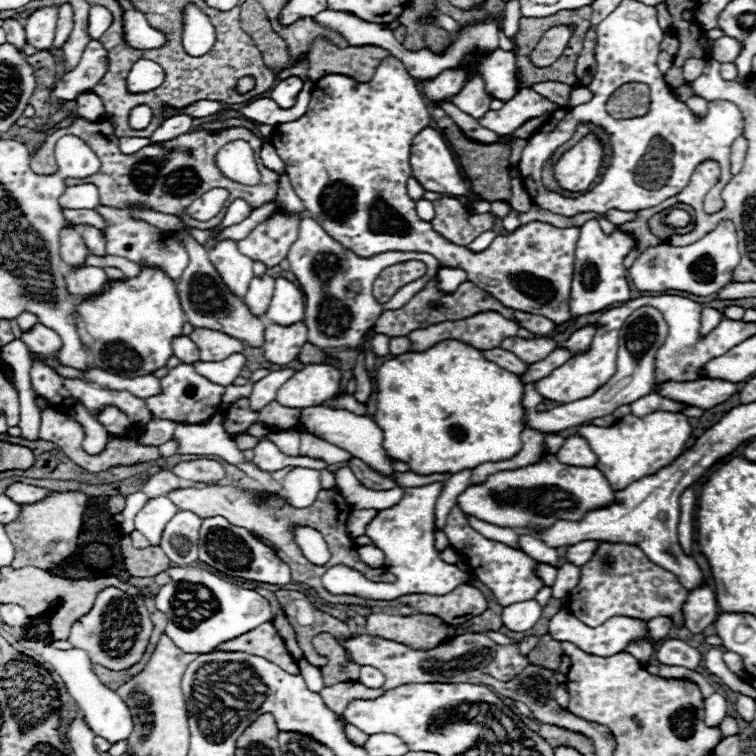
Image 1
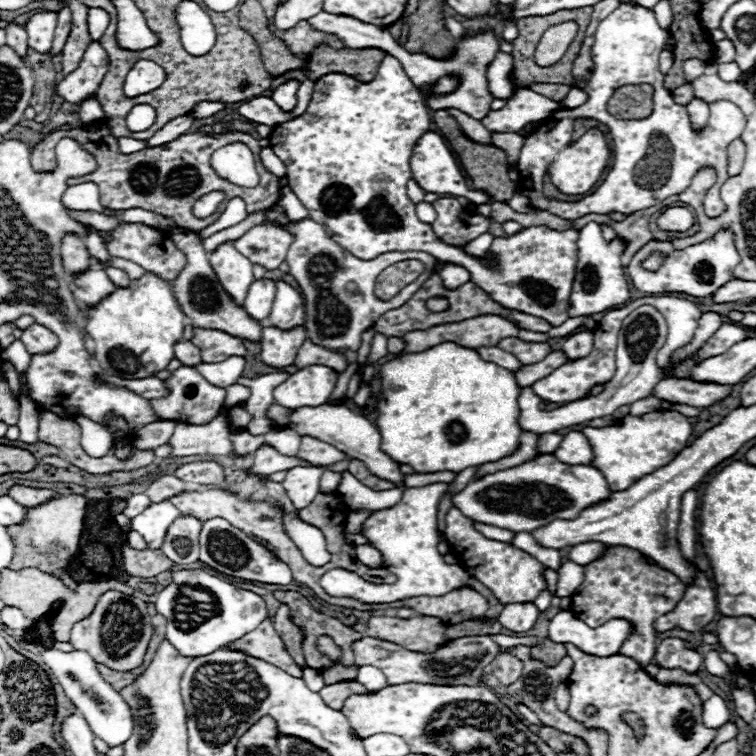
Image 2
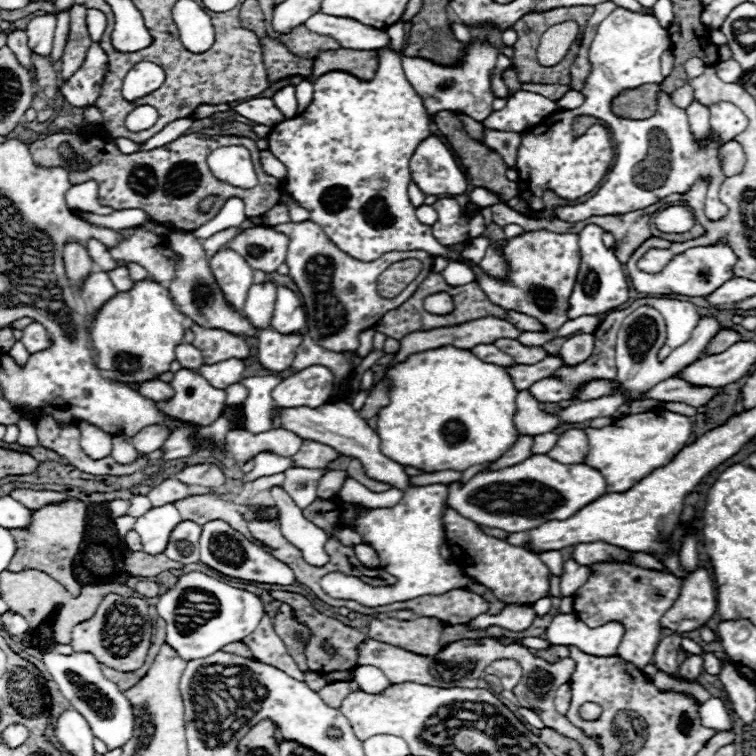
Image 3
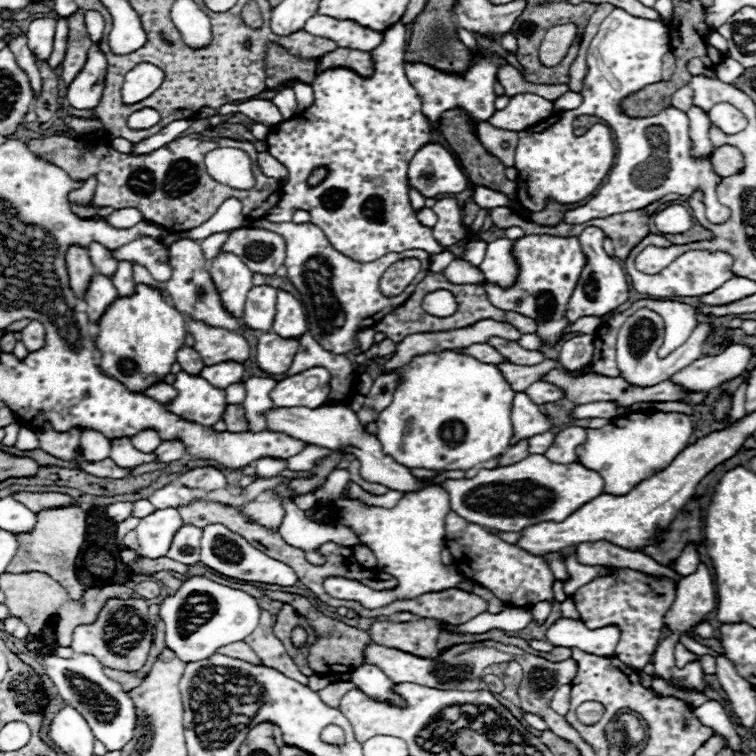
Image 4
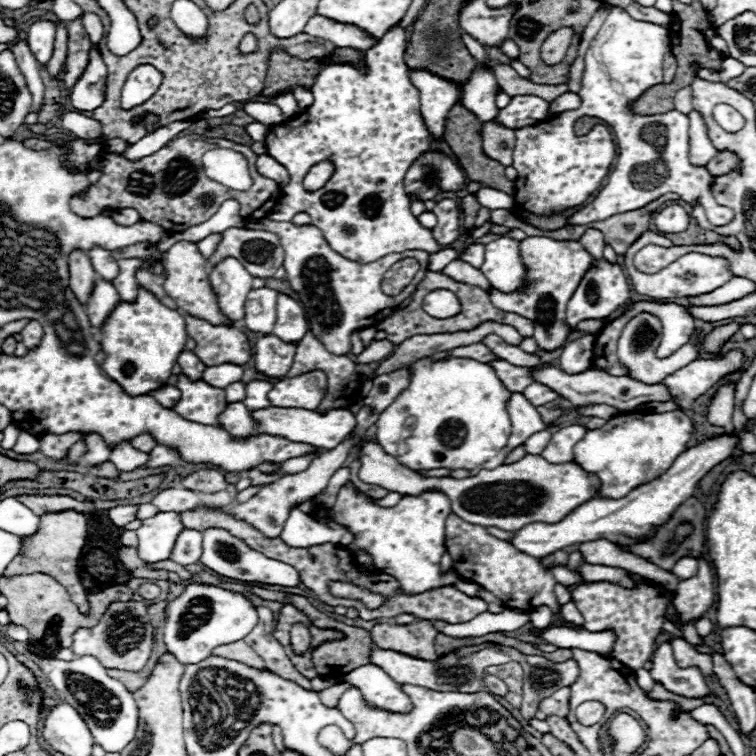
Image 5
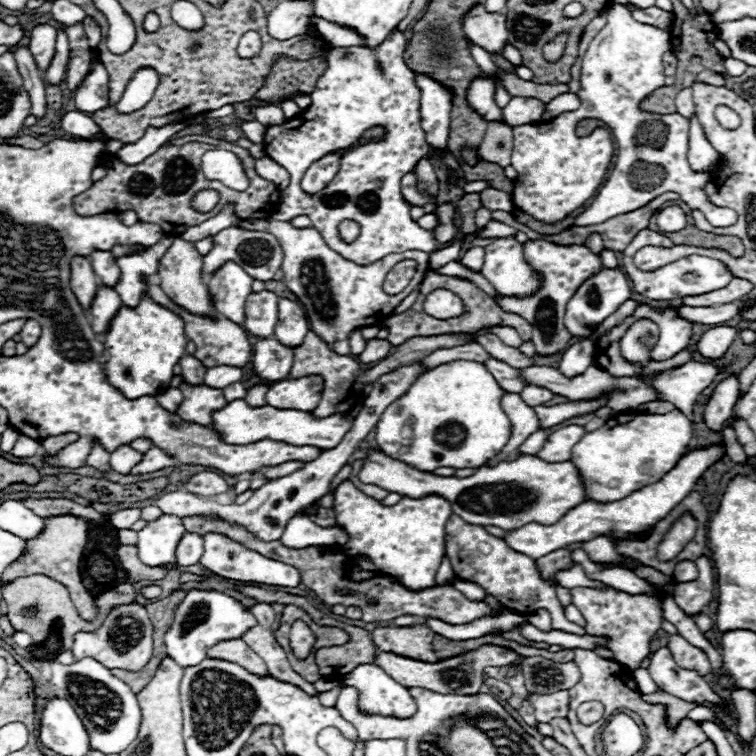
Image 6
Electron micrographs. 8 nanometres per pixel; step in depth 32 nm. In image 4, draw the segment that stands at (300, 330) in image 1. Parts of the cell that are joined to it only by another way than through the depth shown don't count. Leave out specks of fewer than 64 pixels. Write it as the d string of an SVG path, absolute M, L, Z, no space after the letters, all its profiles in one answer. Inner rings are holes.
M272 330L262 332L258 336L256 362L264 372L268 372L272 376L284 374L284 372L288 372L298 346L300 346L300 340L284 340L282 336L278 336Z

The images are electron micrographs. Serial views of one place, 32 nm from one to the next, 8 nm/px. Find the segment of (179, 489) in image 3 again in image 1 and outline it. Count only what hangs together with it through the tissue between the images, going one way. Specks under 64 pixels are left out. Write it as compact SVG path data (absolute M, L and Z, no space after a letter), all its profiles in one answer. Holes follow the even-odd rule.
M160 470L160 472L156 472L154 476L150 476L150 478L142 484L142 492L144 492L146 496L154 498L154 496L164 496L166 492L176 490L176 488L180 488L180 486L190 486L190 482L182 480L180 476L176 476L176 474L170 472L170 470Z

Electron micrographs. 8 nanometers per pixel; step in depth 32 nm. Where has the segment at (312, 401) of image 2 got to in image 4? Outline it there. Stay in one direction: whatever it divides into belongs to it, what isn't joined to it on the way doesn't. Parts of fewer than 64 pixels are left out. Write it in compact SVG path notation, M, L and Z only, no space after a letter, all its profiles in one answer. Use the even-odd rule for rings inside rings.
M308 368L296 376L288 376L276 384L270 398L276 408L318 408L330 394L330 374L324 368Z

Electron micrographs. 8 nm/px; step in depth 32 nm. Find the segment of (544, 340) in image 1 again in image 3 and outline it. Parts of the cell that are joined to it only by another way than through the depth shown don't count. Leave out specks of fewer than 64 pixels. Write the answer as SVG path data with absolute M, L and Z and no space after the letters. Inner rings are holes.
M502 338L494 342L502 352L508 352L516 364L536 364L540 360L544 360L544 356L548 356L548 352L542 346L524 346L518 340L512 338Z

